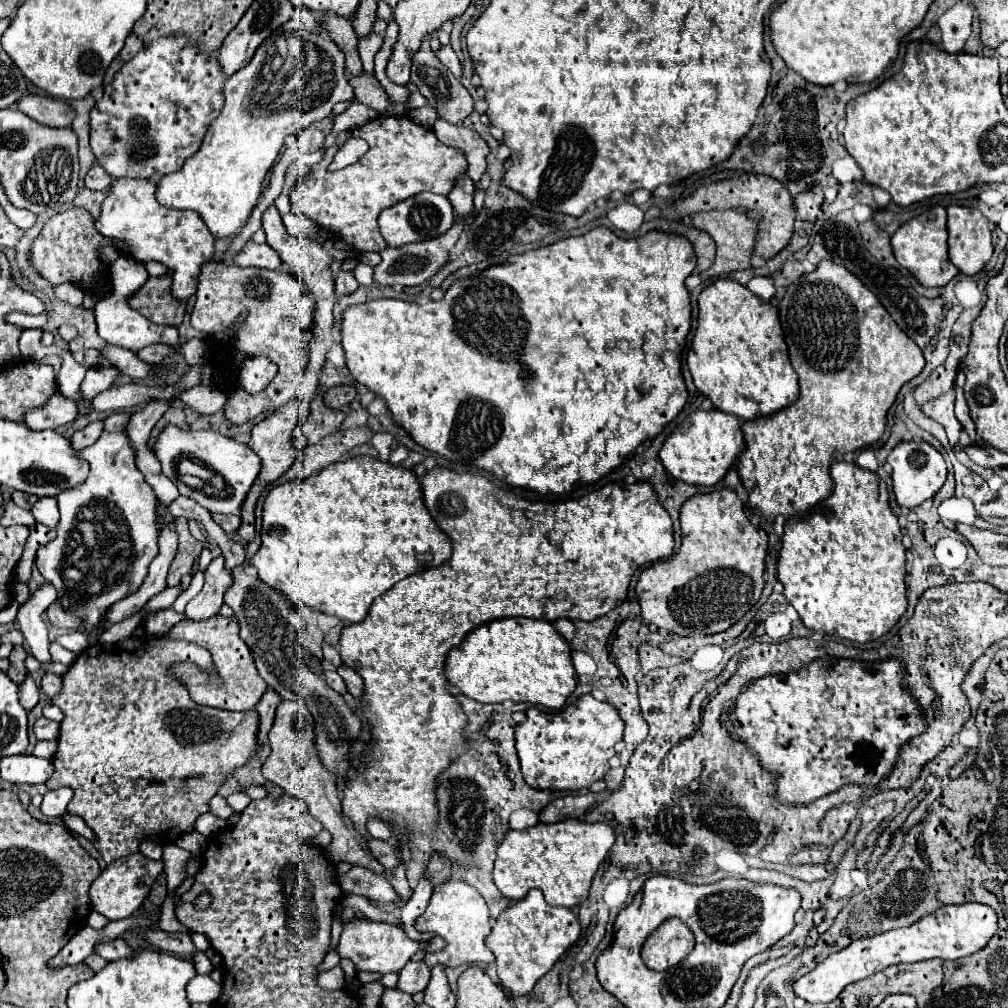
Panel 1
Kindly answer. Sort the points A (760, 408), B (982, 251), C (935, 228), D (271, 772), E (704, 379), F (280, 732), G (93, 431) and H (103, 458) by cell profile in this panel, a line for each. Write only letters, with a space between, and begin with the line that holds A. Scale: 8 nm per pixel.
A E
B
C
D F
G
H

